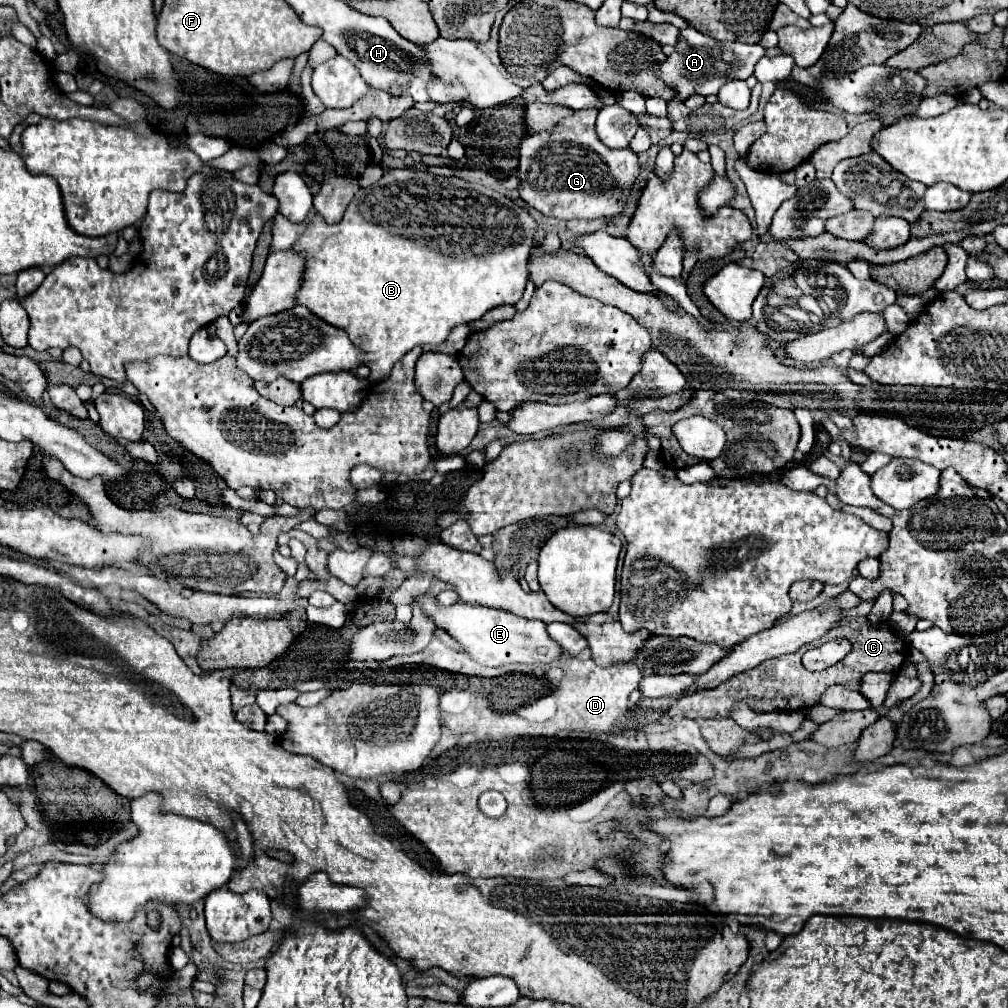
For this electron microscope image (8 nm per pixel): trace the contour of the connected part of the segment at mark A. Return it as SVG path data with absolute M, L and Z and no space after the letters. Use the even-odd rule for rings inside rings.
M693 27L681 29L679 41L675 43L675 51L657 67L657 71L665 71L665 85L669 85L675 91L677 101L685 101L691 95L717 95L721 85L725 85L729 79L741 79L753 75L755 63L765 55L765 49L761 45L751 43L731 43L731 41L717 41L709 35L703 35L695 31Z

